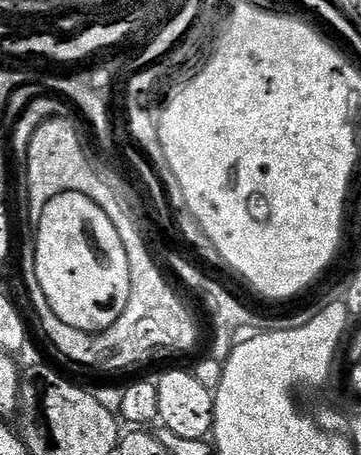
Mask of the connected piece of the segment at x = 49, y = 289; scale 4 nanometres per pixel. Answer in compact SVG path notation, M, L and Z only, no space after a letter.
M63 193L55 197L43 209L43 213L36 220L37 223L37 264L33 271L37 274L36 286L47 297L47 305L55 309L55 317L67 325L80 331L96 333L105 331L127 309L127 301L131 297L131 277L127 249L123 249L123 241L111 225L107 213L95 205L87 197L79 193Z

